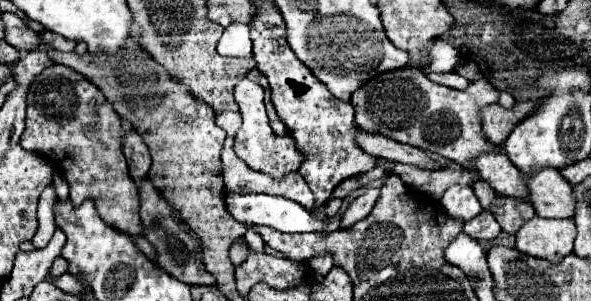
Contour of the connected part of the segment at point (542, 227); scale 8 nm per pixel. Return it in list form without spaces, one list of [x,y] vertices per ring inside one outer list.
[[[535,216],[533,220],[525,222],[515,236],[517,236],[515,248],[519,252],[549,262],[561,262],[563,256],[573,252],[575,222]]]

